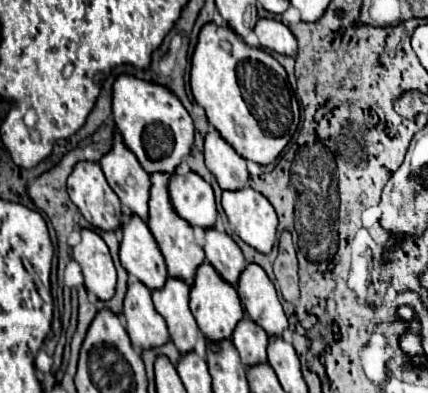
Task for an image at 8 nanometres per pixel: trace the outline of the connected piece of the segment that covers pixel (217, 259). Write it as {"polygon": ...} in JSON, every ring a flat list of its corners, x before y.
{"polygon":[[215,228,205,230,205,258,217,270,217,274,233,286,237,286,239,274,243,272,243,266,247,266,239,246,227,234,217,232]]}

